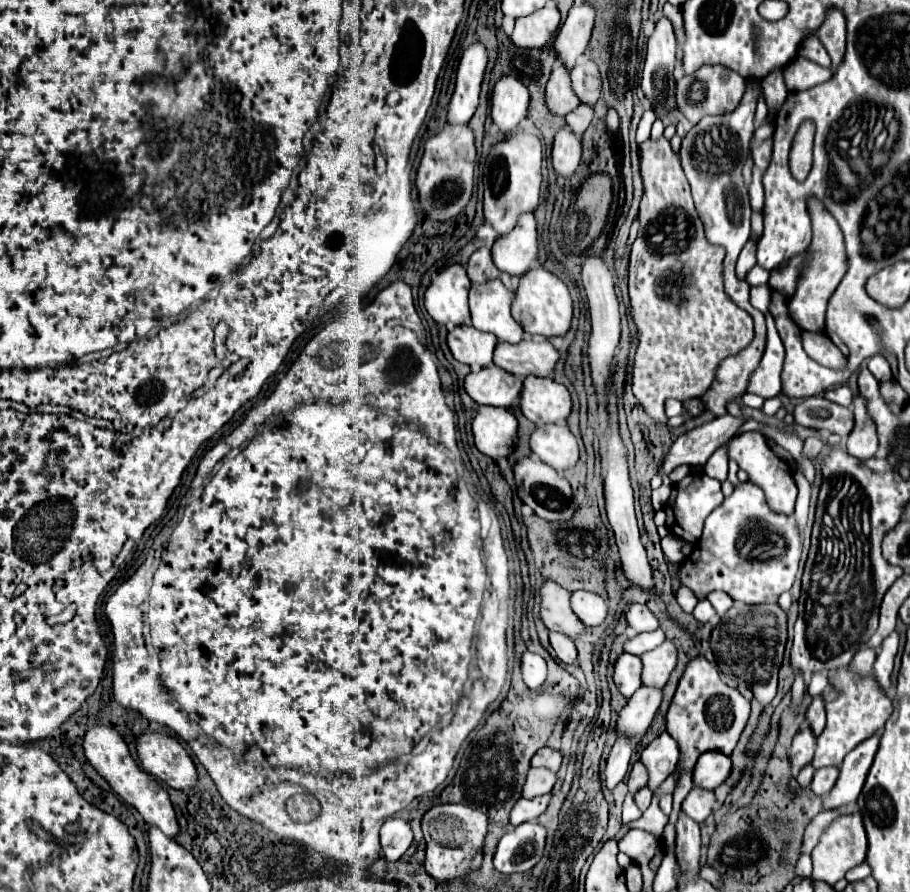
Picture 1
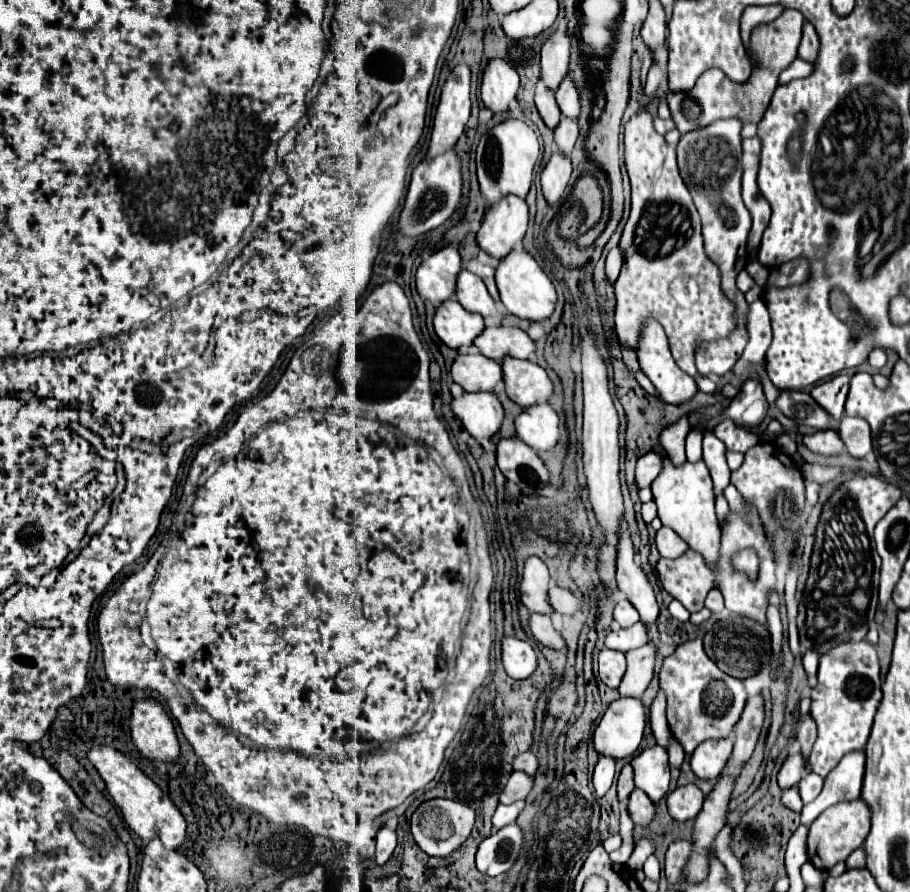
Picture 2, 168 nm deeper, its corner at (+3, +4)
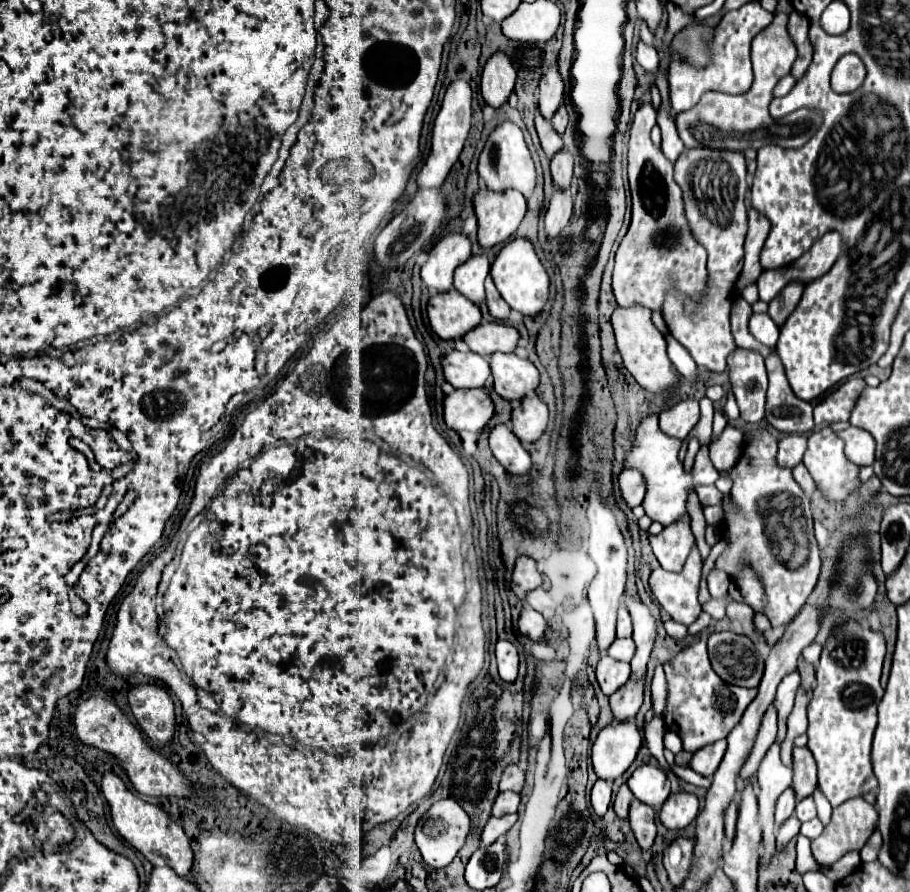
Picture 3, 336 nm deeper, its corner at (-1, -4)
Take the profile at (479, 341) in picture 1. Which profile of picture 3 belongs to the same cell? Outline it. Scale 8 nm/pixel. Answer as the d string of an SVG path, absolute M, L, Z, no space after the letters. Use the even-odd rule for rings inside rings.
M457 290L437 294L429 300L427 316L433 332L441 340L457 340L481 324L481 312Z

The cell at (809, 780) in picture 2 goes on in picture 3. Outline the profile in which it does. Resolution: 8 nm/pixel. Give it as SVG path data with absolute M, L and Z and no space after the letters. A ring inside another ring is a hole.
M807 796L803 800L797 802L797 808L795 808L795 814L801 822L807 822L811 818L817 816L817 808L815 808L815 802L813 802L813 796Z

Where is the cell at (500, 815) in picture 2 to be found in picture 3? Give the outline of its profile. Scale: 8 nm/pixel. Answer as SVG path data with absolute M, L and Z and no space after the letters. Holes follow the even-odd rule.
M505 814L501 818L491 818L487 822L487 826L483 828L481 834L481 846L491 846L499 836L507 834L509 828L517 822L517 814Z

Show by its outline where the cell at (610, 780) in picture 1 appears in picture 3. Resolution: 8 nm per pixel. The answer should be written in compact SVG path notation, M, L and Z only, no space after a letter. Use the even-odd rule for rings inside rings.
M597 780L591 790L591 808L597 816L603 816L611 804L611 780Z

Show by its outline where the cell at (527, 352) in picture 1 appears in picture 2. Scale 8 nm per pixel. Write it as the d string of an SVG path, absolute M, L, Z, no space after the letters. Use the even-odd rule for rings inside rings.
M485 328L473 344L483 356L493 360L501 360L503 356L531 360L535 354L535 342L521 328Z

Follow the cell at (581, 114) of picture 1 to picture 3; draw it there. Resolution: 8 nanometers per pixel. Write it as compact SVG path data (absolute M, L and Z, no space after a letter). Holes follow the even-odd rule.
M559 150L551 158L551 174L553 174L555 186L567 188L571 184L571 176L573 176L573 156L567 150Z

